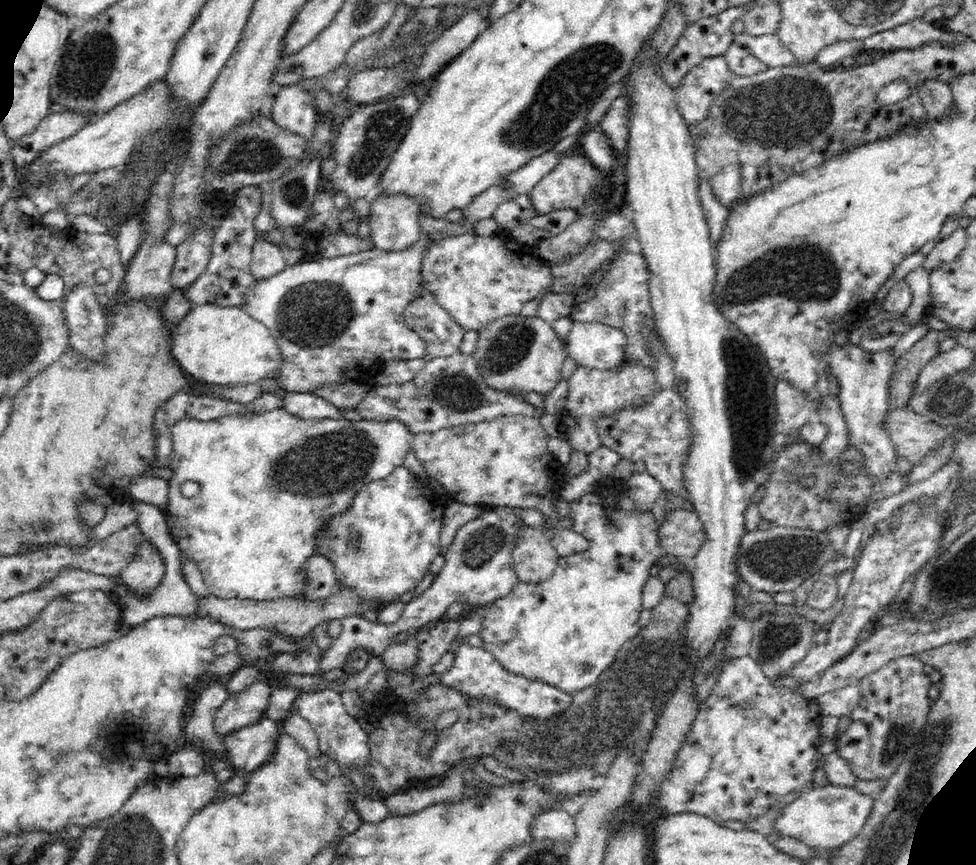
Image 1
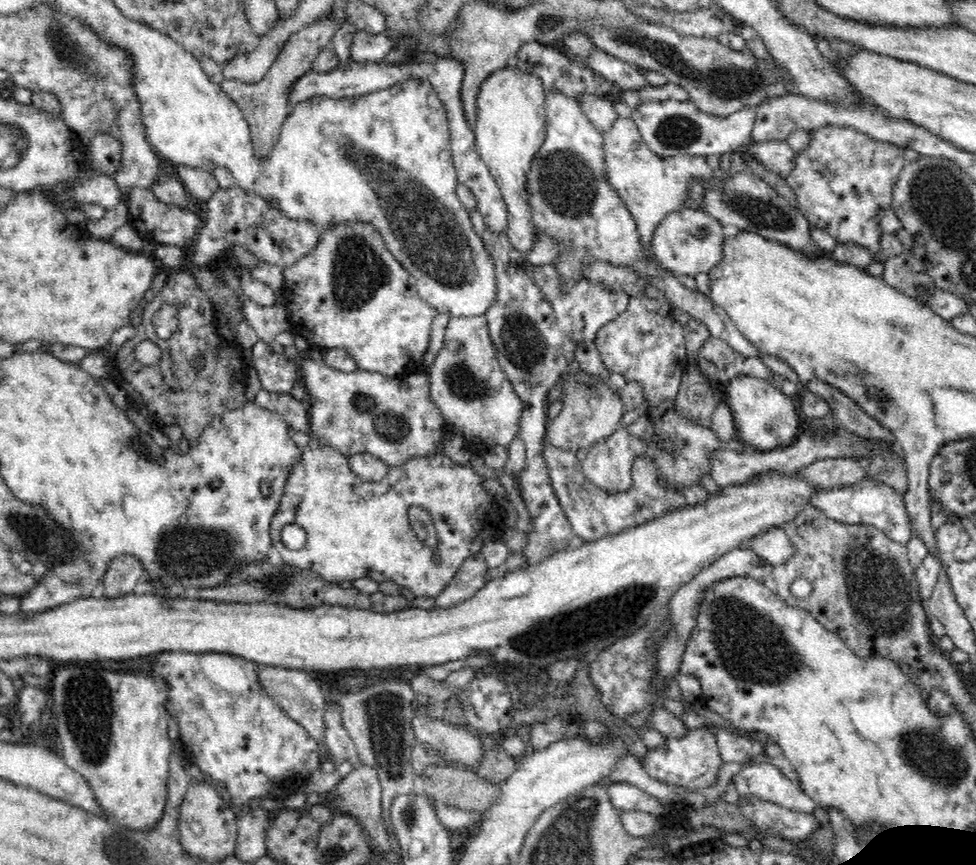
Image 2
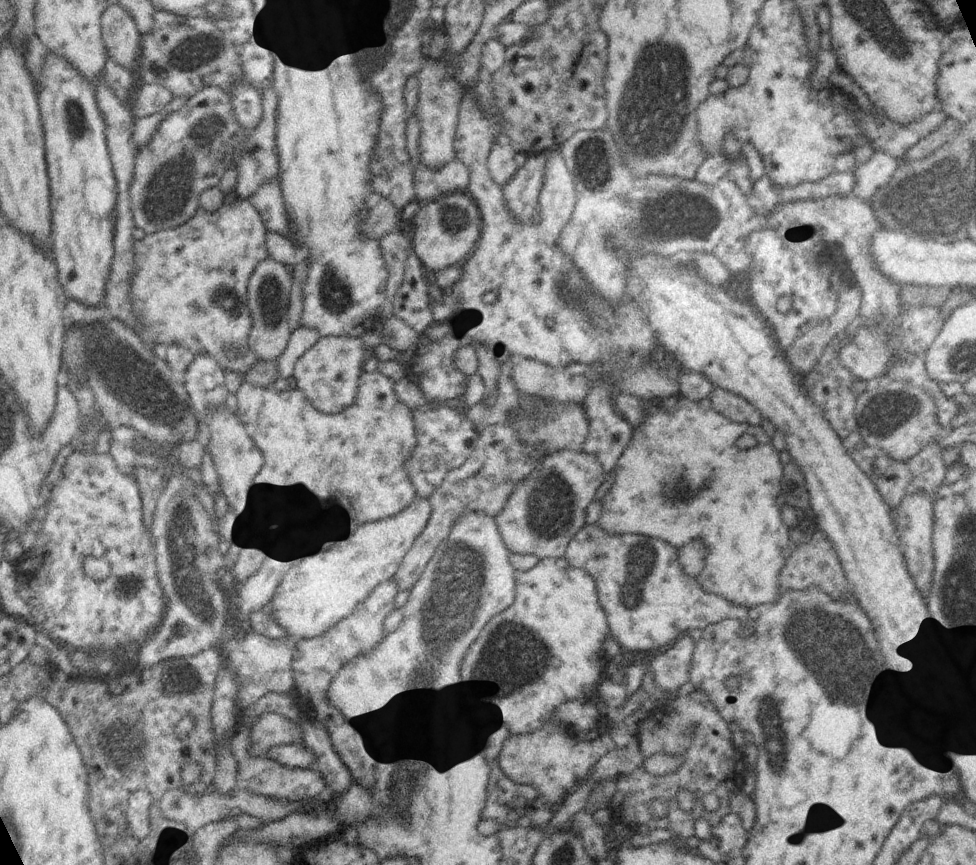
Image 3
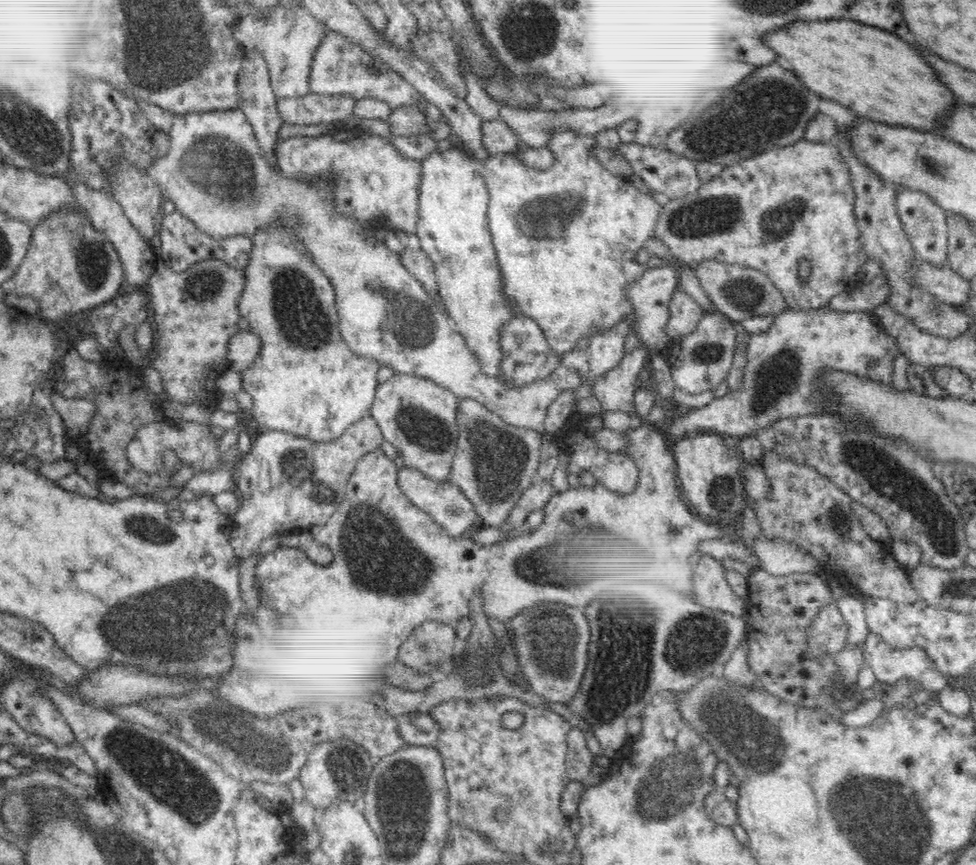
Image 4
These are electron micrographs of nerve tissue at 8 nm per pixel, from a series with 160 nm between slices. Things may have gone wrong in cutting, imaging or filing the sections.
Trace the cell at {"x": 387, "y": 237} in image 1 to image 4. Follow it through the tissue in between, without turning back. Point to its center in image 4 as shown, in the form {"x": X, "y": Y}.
{"x": 650, "y": 296}

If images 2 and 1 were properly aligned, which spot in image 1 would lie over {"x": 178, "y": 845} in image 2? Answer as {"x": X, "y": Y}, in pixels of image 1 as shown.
{"x": 855, "y": 851}

